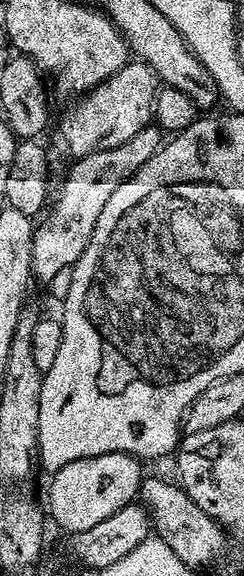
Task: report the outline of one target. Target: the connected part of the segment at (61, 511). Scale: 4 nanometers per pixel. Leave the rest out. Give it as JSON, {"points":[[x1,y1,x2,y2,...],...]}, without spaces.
{"points":[[102,453,101,455,95,455,94,457,86,457,85,459,79,459,78,461,70,461,66,465,62,465,62,469,51,472,50,479,52,484,48,487,48,507,46,503,46,511,52,519,60,527,65,527,65,532,71,533,73,531,85,531,91,529,93,525,98,525,98,521,106,521,106,517,111,517,112,514,118,513,118,509,122,509,127,503,133,502,139,496,140,484,142,482,142,474,140,475,140,467,142,467,141,460,137,459,134,455,127,455,126,453]]}

